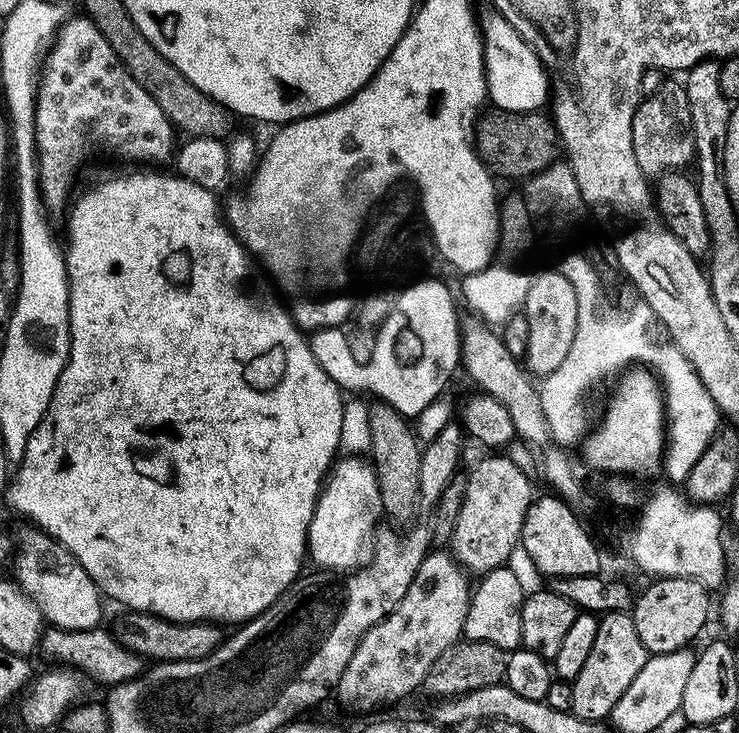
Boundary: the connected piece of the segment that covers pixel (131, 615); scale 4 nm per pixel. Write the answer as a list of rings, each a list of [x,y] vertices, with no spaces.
[[[131,610],[123,614],[125,616],[118,617],[113,624],[110,624],[112,635],[118,637],[127,648],[152,662],[206,658],[214,654],[214,650],[218,650],[220,643],[226,639],[226,632],[223,632],[225,629],[219,623],[210,620],[174,622],[149,612]]]

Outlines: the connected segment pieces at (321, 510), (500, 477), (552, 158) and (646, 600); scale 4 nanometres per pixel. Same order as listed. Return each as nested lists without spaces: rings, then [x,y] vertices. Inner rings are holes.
[[[348,454],[343,458],[333,463],[321,487],[308,527],[306,553],[307,559],[311,563],[313,560],[317,569],[337,574],[347,574],[365,563],[370,552],[372,533],[381,523],[384,511],[373,465],[360,454]]]
[[[484,454],[480,461],[467,469],[468,481],[466,482],[465,497],[462,498],[462,508],[458,513],[457,525],[454,528],[450,551],[465,573],[483,574],[495,568],[505,567],[512,556],[512,551],[517,551],[522,522],[526,522],[526,510],[534,499],[532,484],[528,476],[511,460],[508,454]]]
[[[485,111],[479,117],[476,126],[476,152],[482,163],[488,167],[489,172],[497,177],[509,176],[512,180],[522,179],[523,181],[525,178],[538,175],[551,164],[557,163],[562,152],[562,145],[551,115],[543,111],[491,111]]]
[[[677,576],[656,578],[651,583],[637,600],[635,597],[630,608],[634,630],[638,630],[642,646],[651,655],[662,655],[689,647],[693,643],[691,640],[703,630],[708,620],[709,589],[702,582]]]

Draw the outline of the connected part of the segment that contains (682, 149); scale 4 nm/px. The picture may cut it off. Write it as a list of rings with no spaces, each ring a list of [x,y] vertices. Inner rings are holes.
[[[665,79],[654,94],[644,96],[636,108],[632,123],[634,138],[634,158],[638,158],[638,166],[649,178],[659,178],[665,172],[684,170],[693,163],[696,147],[692,137],[692,119],[690,118],[690,101],[686,99],[683,83]]]

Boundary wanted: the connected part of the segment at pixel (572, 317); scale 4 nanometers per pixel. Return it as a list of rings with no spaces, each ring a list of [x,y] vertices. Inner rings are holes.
[[[558,271],[540,272],[532,276],[530,290],[522,305],[522,314],[530,326],[530,338],[526,346],[523,363],[533,377],[543,378],[564,367],[570,342],[578,326],[578,293],[570,282]]]

